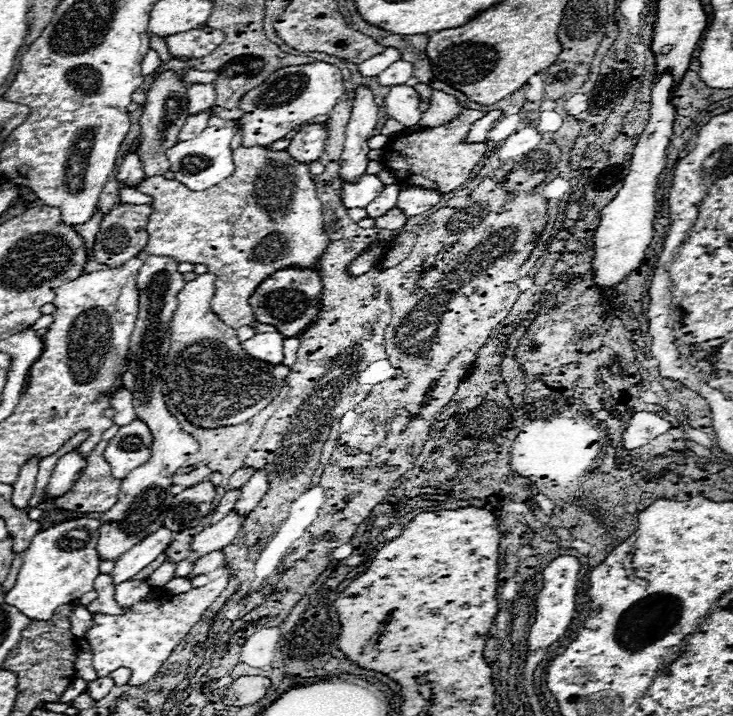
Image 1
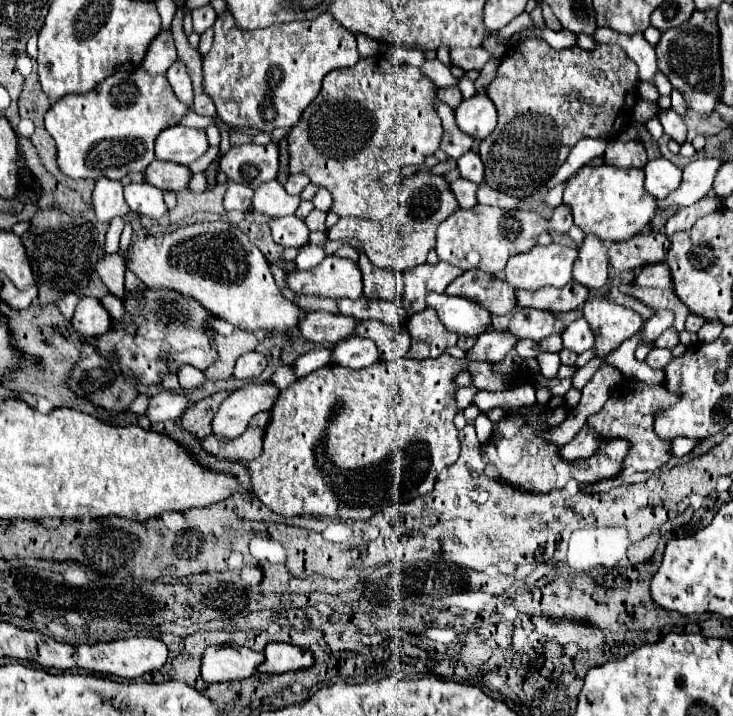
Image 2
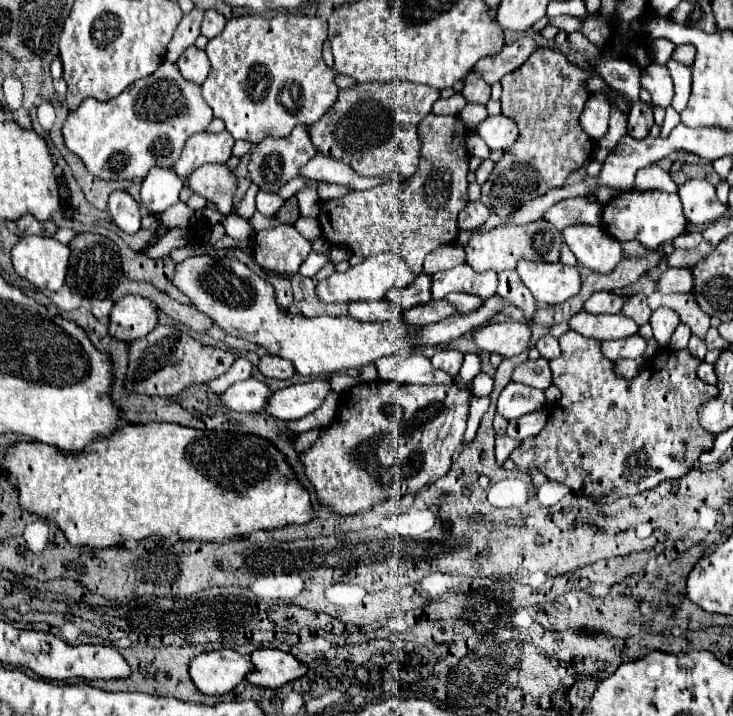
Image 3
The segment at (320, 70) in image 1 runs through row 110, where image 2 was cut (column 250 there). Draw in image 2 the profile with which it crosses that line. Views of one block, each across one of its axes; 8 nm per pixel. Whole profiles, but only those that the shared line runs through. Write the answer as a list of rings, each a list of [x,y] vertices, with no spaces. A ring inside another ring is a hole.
[[[196,222],[188,226],[180,226],[174,232],[168,232],[164,236],[132,236],[132,242],[122,254],[126,268],[130,268],[146,286],[156,288],[172,288],[180,294],[192,296],[204,304],[216,318],[226,320],[238,328],[244,330],[276,330],[286,332],[294,330],[298,332],[298,320],[304,314],[304,310],[296,308],[294,302],[286,300],[280,294],[280,288],[274,282],[274,276],[270,272],[270,264],[266,256],[260,252],[258,246],[254,246],[248,238],[244,238],[244,232],[240,232],[236,226],[228,222]]]

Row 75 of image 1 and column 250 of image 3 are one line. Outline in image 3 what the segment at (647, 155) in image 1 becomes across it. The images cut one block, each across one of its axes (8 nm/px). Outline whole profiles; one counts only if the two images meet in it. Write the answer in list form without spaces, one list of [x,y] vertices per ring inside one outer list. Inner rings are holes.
[[[230,648],[204,652],[190,662],[190,678],[202,694],[232,692],[250,670],[250,660]]]

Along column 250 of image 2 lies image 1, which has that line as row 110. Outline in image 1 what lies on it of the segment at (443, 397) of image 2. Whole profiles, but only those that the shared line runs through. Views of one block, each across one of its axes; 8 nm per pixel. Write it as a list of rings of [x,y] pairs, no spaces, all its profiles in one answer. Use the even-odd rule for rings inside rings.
[[[462,108],[458,118],[450,120],[448,124],[436,128],[420,128],[414,132],[400,132],[392,136],[388,144],[382,148],[382,164],[396,174],[402,186],[418,186],[434,190],[438,194],[448,194],[470,178],[474,166],[480,162],[480,158],[486,152],[486,142],[464,144],[470,124],[482,118],[484,114],[486,112],[482,110]]]

